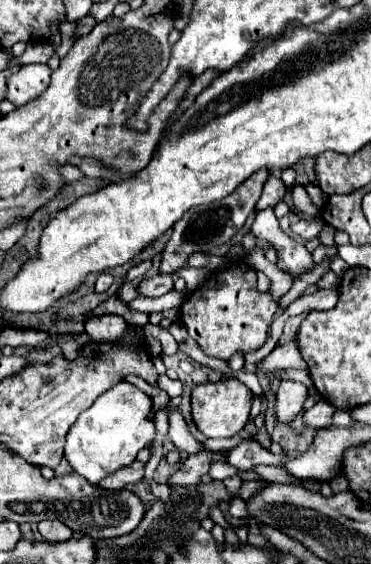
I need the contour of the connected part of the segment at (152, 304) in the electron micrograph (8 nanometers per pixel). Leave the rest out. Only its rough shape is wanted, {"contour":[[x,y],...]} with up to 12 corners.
{"contour":[[180,291],[156,299],[138,295],[130,303],[132,311],[164,313],[180,307]]}

